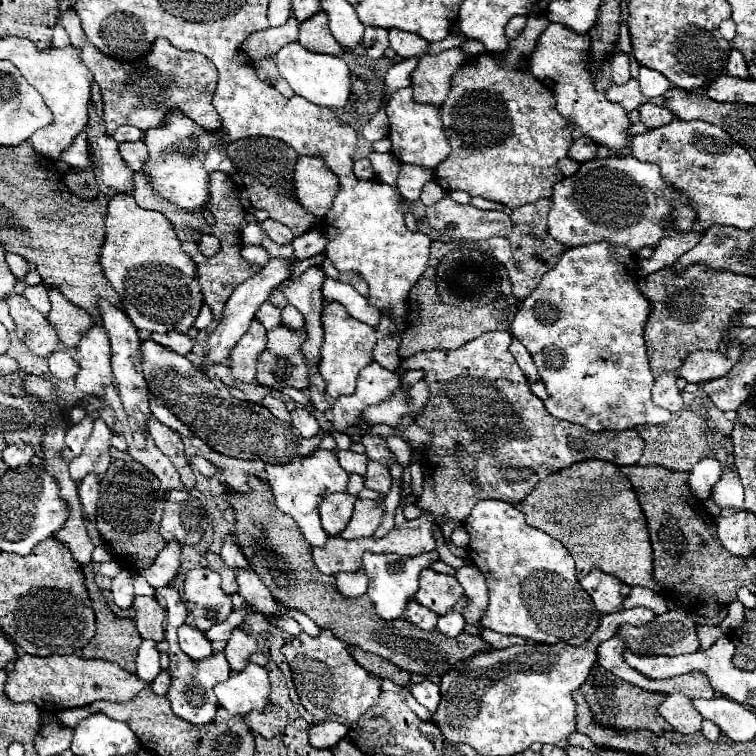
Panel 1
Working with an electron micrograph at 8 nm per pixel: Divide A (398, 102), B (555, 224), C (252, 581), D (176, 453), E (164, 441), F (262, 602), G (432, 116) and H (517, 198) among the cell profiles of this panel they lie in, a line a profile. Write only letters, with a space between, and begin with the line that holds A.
A G
B
C F
D E
H

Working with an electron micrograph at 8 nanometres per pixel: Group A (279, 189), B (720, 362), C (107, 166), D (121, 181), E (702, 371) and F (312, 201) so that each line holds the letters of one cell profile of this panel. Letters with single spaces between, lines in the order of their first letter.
A
B E
C D
F

